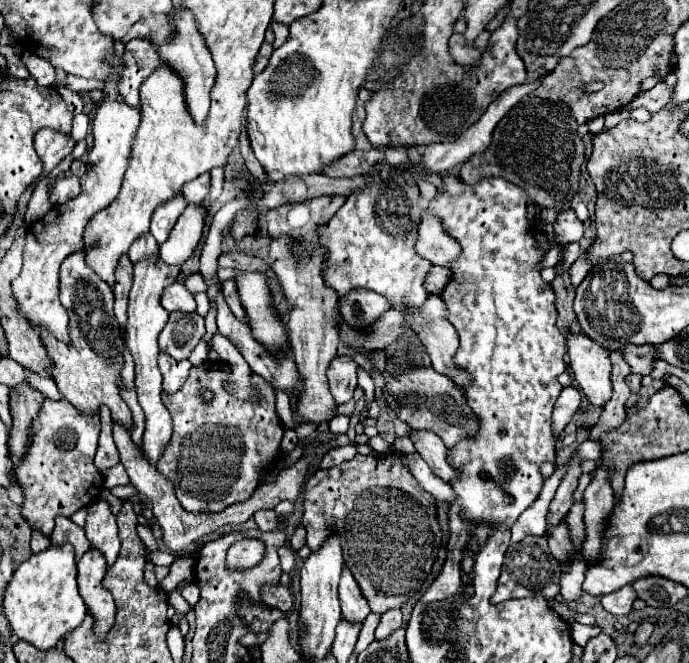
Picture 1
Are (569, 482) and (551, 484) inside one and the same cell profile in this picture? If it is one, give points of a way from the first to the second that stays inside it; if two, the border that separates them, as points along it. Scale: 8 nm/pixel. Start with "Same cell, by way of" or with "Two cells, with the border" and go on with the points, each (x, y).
Two cells, with the border (549, 529), (546, 522), (549, 505), (554, 499), (559, 481), (562, 481), (567, 465)

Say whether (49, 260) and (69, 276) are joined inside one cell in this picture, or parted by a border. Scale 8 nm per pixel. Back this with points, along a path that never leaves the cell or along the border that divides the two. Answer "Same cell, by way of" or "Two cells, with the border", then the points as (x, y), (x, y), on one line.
Two cells, with the border (40, 328), (47, 328), (47, 331), (50, 331), (58, 340), (69, 341), (69, 316), (59, 299), (59, 269), (62, 262), (70, 254), (86, 248)

